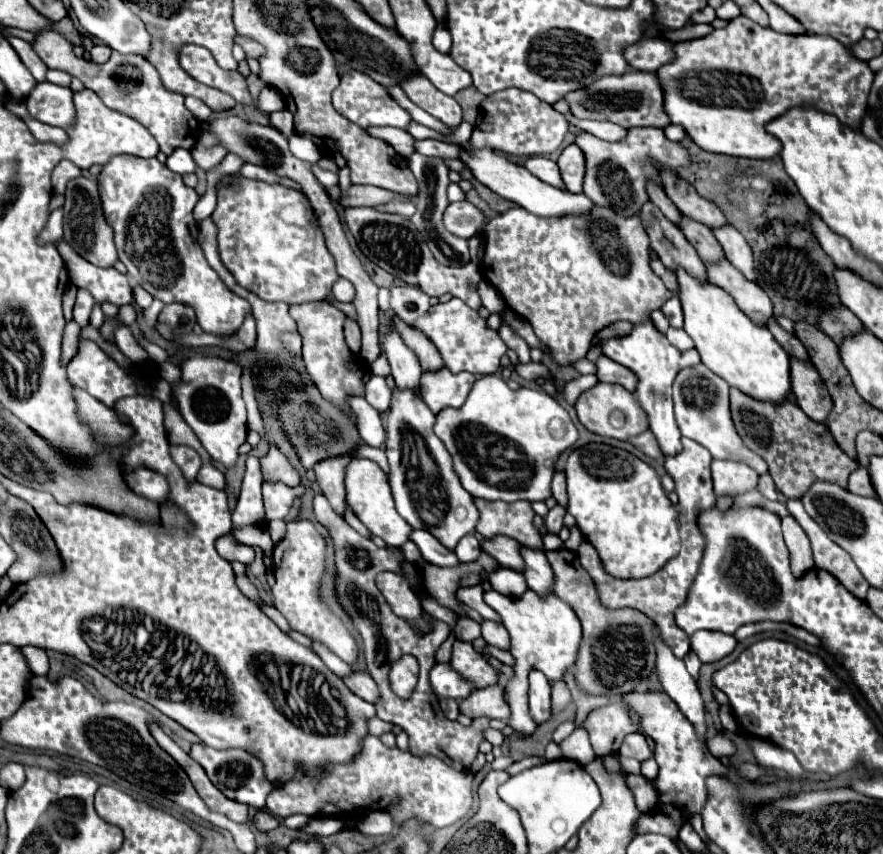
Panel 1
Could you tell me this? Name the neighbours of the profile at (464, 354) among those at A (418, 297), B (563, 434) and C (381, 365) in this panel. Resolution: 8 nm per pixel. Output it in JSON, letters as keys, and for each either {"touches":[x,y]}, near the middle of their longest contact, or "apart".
{"A":{"touches":[421,316]},"B":{"touches":[487,374]},"C":"apart"}

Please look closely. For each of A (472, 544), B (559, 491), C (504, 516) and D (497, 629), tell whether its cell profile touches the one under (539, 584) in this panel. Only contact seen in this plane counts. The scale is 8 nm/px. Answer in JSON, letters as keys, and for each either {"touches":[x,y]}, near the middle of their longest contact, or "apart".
{"A":"apart","B":"apart","C":{"touches":[532,547]},"D":"apart"}

